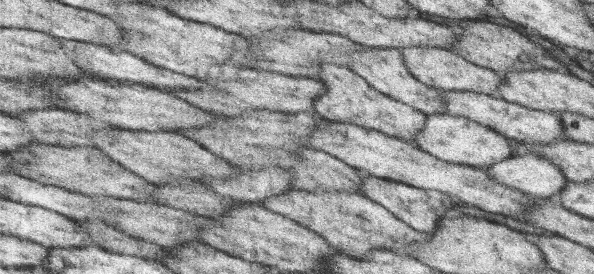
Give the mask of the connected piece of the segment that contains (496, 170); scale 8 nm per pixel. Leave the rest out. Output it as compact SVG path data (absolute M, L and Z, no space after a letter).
M534 151L497 162L484 170L498 182L534 199L554 199L568 181L558 166Z

